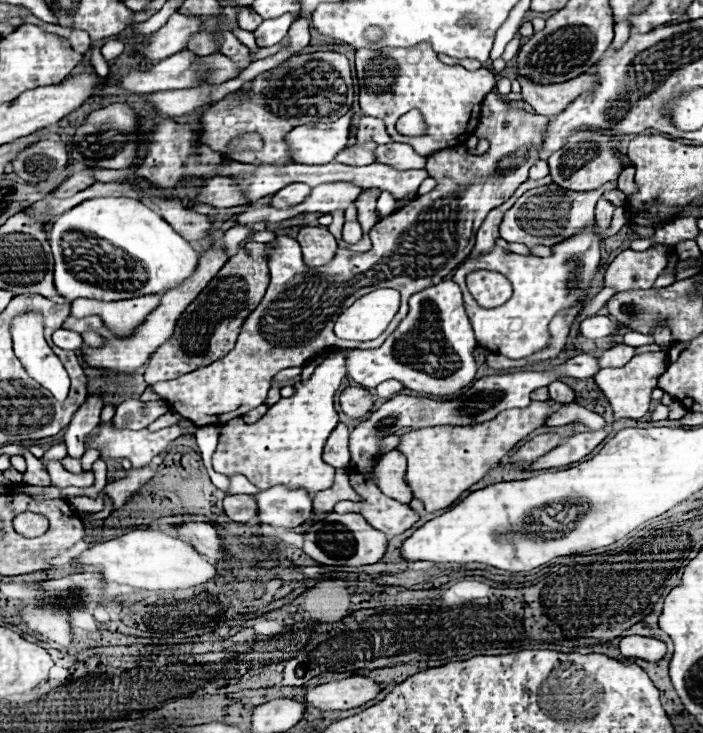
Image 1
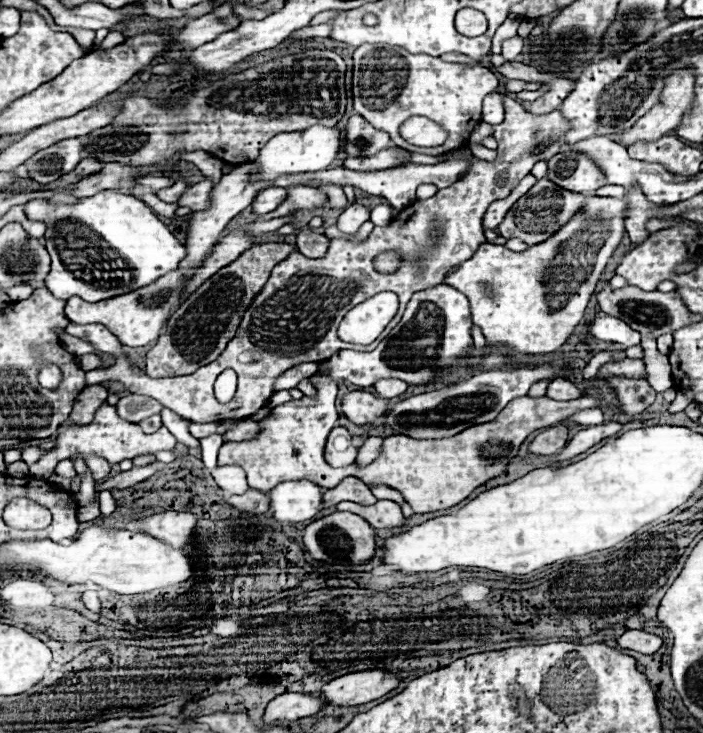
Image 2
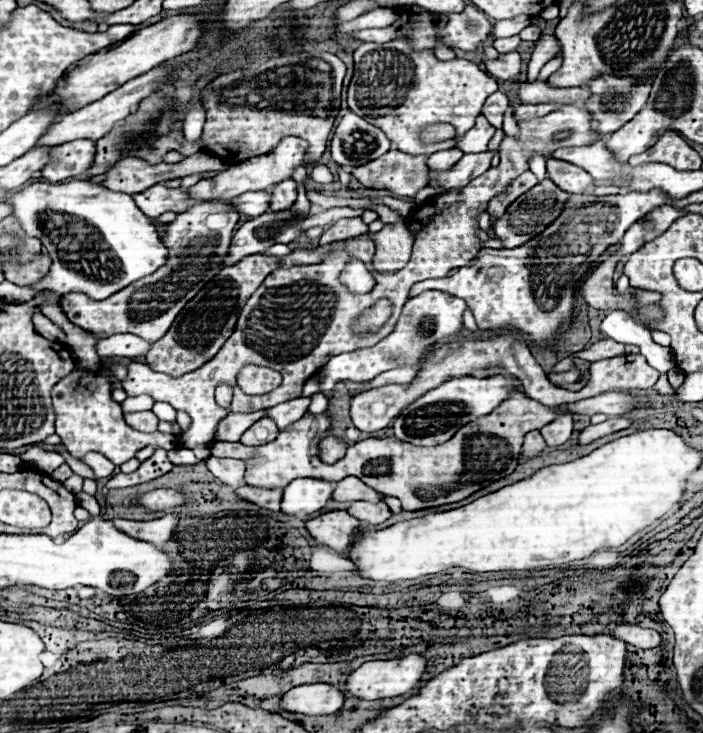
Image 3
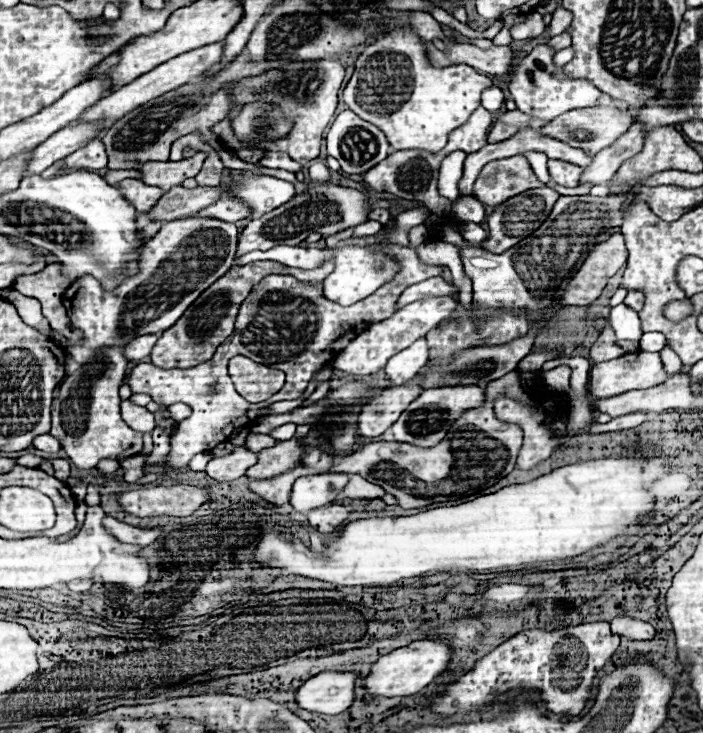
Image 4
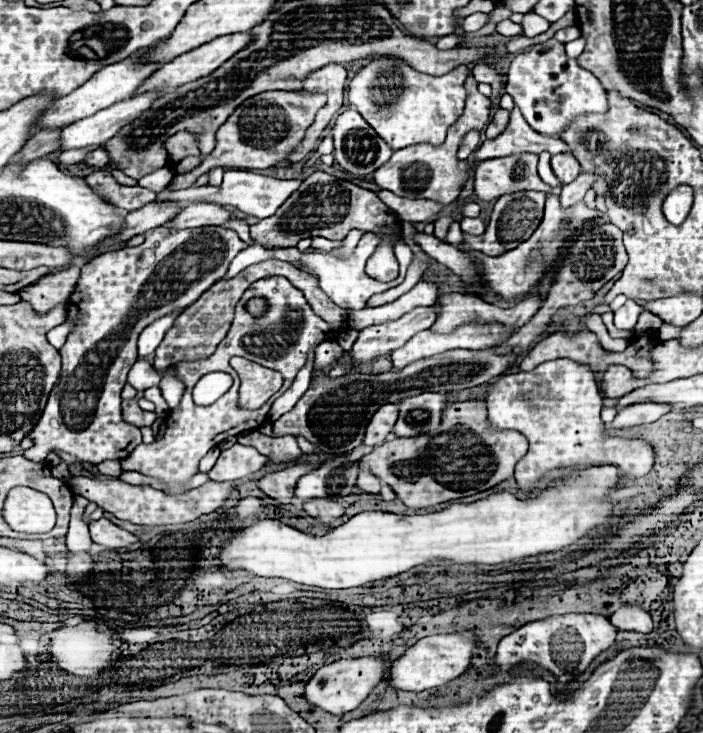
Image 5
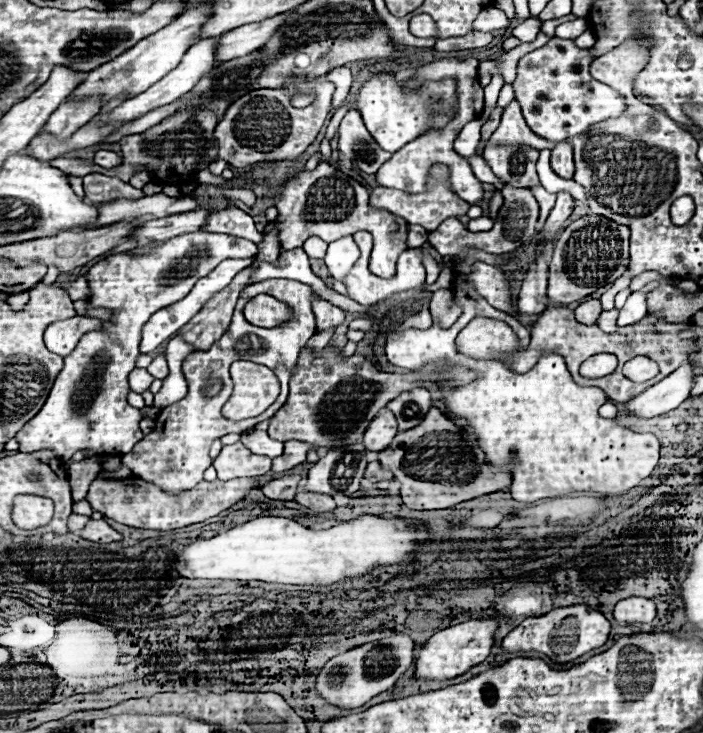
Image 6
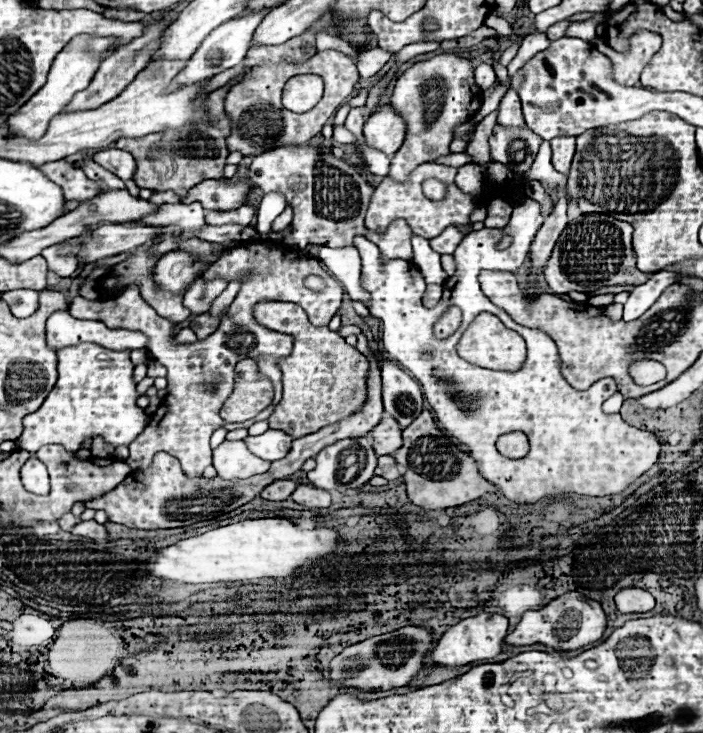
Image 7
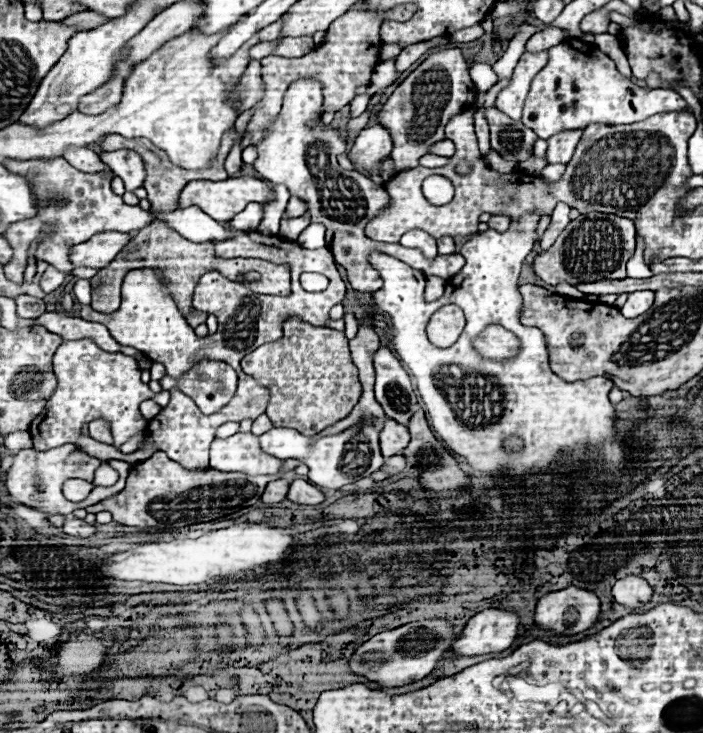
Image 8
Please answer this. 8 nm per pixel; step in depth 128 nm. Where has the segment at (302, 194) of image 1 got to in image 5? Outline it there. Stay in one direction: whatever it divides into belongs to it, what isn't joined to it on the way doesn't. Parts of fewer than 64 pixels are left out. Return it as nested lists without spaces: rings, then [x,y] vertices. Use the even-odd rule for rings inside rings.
[[[196,202],[182,210],[172,222],[166,224],[166,228],[198,228],[198,226],[222,226],[228,220],[234,218],[234,212],[230,212],[226,206],[216,206],[210,202]]]

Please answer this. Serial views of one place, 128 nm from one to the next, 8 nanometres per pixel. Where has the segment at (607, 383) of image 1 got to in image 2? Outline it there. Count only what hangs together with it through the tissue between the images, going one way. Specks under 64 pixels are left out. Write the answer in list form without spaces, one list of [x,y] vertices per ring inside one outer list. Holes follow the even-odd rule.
[[[606,378],[606,382],[616,390],[620,408],[626,416],[642,414],[656,398],[656,392],[646,382],[646,378]]]

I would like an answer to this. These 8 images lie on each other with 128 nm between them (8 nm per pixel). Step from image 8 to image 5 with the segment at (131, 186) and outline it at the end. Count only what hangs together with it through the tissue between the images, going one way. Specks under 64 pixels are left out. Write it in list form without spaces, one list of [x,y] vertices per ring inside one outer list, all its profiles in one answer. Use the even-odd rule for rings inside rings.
[[[96,148],[96,150],[92,150],[92,152],[88,152],[86,156],[84,156],[84,164],[88,164],[88,166],[96,166],[96,168],[104,168],[104,166],[108,166],[108,152],[104,150],[104,148]]]

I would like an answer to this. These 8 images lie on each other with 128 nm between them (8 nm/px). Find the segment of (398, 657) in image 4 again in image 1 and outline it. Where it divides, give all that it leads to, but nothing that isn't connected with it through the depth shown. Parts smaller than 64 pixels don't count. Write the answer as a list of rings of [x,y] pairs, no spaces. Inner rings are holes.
[[[352,676],[336,682],[326,682],[316,688],[306,690],[306,706],[314,706],[318,710],[350,710],[366,704],[376,698],[380,686],[364,676]]]

